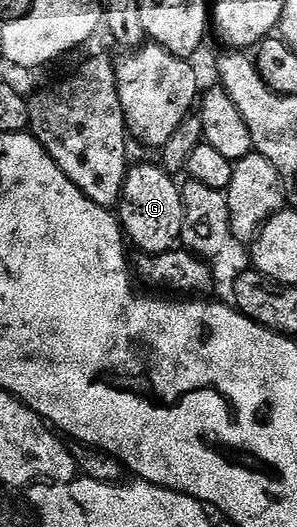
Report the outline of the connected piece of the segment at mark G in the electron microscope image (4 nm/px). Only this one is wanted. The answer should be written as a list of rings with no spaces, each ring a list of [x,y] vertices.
[[[132,164],[123,181],[123,193],[119,196],[117,216],[126,240],[132,246],[135,244],[140,249],[140,254],[172,252],[180,244],[185,219],[180,182],[172,174],[166,173],[162,164]]]

